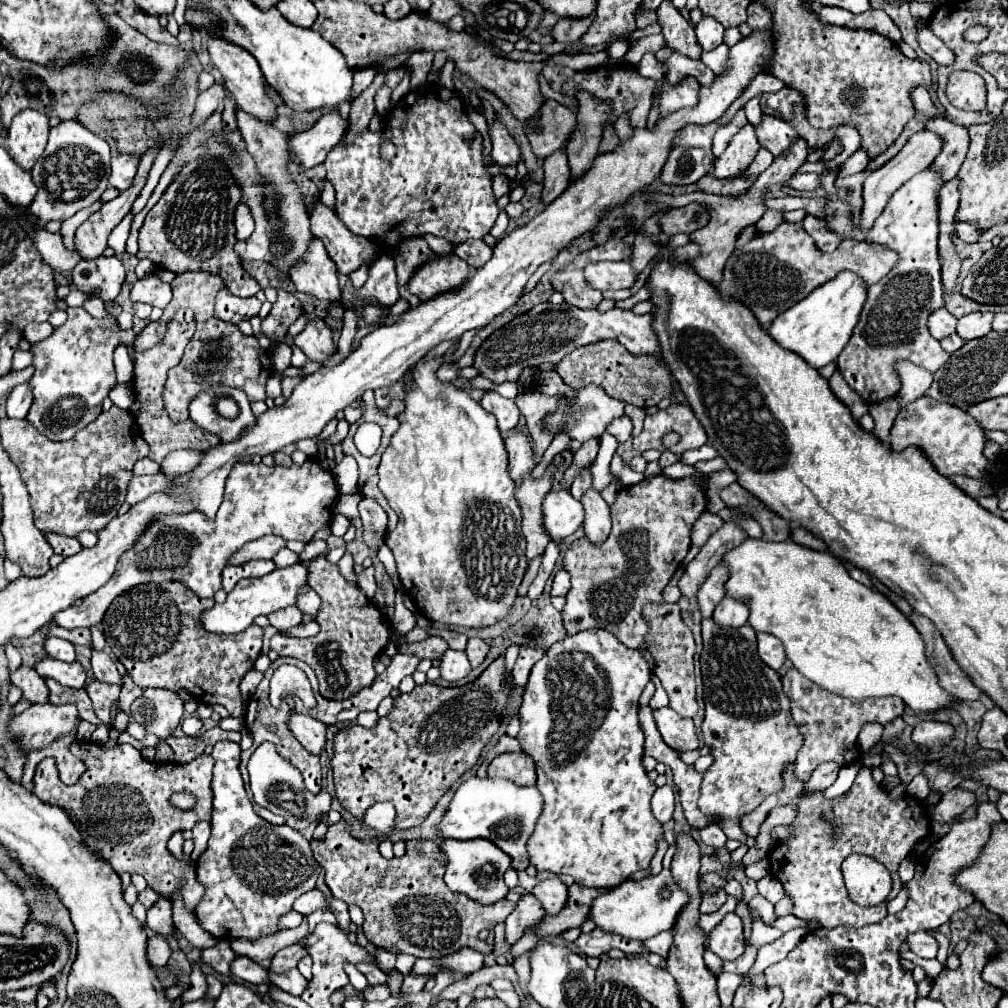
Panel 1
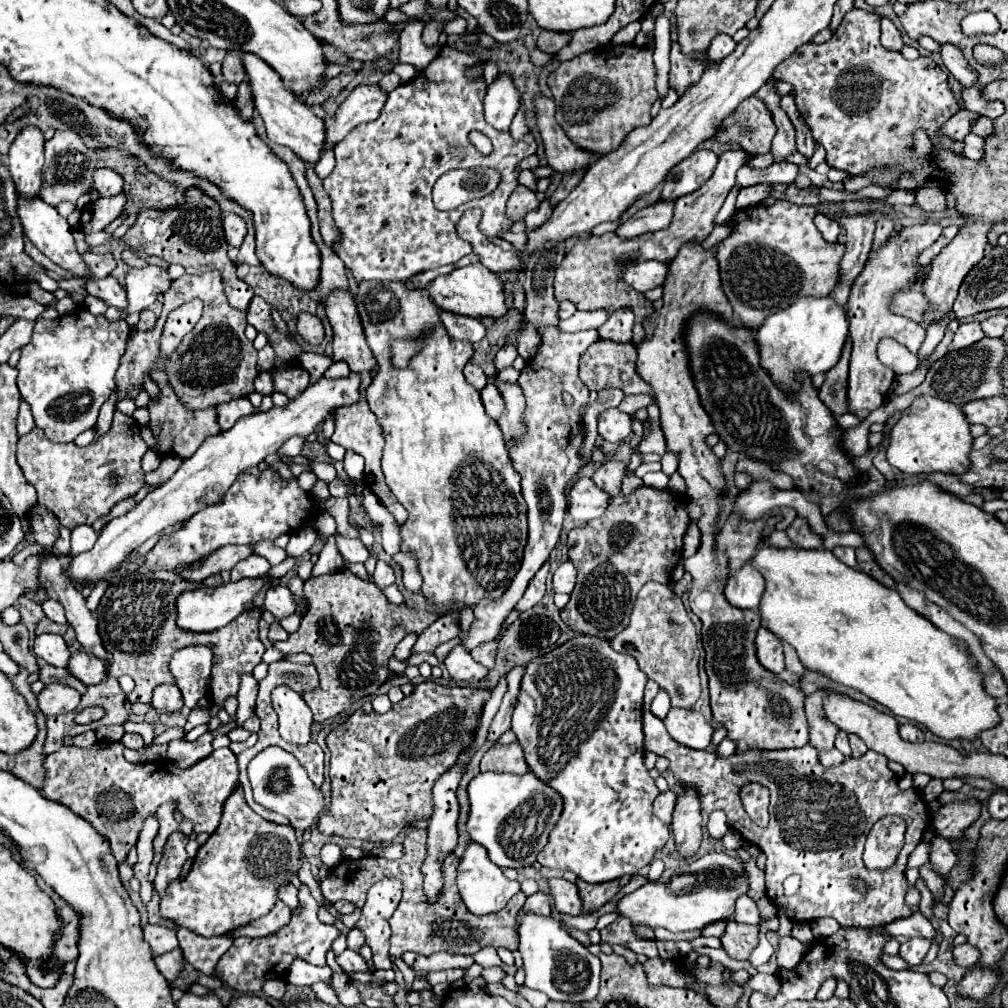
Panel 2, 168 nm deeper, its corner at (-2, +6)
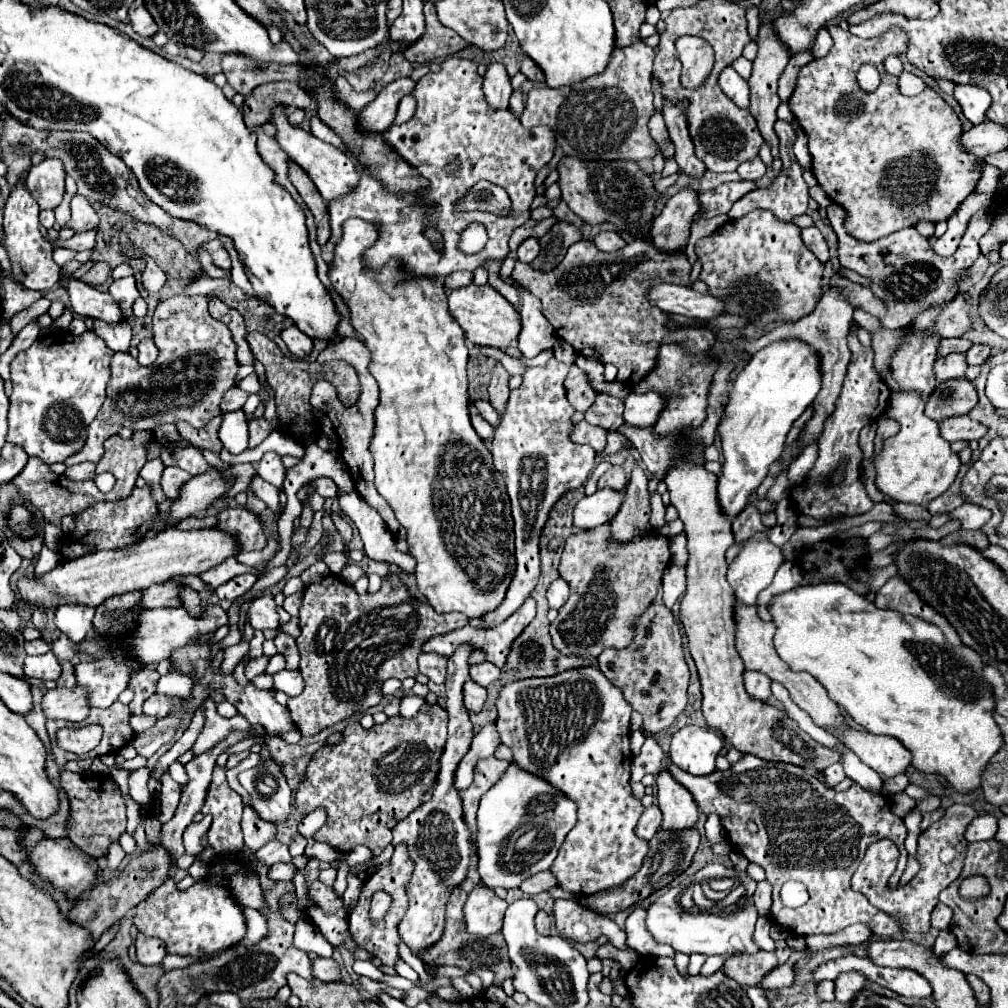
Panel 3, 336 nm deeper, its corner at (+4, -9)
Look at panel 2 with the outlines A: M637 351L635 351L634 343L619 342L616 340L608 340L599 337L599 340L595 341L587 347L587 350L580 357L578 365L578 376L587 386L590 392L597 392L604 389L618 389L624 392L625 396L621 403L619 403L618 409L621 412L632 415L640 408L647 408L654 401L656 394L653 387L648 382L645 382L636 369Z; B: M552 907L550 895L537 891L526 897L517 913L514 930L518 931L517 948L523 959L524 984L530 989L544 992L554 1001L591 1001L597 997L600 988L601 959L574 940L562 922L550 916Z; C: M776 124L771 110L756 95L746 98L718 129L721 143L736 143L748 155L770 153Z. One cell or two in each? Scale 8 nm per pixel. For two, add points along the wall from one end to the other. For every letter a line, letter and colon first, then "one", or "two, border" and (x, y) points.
A: two, border (625, 395), (648, 394), (653, 397)
B: two, border (549, 916), (526, 912), (519, 921), (518, 930)
C: one

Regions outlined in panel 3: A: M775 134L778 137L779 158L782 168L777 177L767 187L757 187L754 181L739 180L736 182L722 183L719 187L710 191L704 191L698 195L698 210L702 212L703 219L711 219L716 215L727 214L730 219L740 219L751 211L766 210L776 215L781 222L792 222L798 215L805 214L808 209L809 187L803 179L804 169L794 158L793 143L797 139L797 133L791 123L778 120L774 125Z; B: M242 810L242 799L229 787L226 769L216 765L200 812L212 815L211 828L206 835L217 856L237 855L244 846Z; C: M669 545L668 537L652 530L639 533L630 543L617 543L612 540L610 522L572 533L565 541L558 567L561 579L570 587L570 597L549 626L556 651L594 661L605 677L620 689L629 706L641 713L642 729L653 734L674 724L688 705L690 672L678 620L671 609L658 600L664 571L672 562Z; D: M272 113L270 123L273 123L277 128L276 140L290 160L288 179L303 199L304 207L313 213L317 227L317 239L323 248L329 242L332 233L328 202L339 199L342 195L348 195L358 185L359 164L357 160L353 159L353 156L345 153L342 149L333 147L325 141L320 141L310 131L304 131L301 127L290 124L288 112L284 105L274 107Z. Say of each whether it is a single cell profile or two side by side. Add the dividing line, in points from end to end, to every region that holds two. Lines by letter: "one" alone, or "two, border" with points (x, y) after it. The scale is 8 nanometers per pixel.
A: two, border (757, 188), (743, 194), (730, 207), (727, 213)
B: one
C: two, border (657, 600), (636, 620), (632, 641), (623, 648), (606, 648), (595, 661)
D: two, border (290, 162), (294, 162), (305, 172), (316, 190), (327, 202)

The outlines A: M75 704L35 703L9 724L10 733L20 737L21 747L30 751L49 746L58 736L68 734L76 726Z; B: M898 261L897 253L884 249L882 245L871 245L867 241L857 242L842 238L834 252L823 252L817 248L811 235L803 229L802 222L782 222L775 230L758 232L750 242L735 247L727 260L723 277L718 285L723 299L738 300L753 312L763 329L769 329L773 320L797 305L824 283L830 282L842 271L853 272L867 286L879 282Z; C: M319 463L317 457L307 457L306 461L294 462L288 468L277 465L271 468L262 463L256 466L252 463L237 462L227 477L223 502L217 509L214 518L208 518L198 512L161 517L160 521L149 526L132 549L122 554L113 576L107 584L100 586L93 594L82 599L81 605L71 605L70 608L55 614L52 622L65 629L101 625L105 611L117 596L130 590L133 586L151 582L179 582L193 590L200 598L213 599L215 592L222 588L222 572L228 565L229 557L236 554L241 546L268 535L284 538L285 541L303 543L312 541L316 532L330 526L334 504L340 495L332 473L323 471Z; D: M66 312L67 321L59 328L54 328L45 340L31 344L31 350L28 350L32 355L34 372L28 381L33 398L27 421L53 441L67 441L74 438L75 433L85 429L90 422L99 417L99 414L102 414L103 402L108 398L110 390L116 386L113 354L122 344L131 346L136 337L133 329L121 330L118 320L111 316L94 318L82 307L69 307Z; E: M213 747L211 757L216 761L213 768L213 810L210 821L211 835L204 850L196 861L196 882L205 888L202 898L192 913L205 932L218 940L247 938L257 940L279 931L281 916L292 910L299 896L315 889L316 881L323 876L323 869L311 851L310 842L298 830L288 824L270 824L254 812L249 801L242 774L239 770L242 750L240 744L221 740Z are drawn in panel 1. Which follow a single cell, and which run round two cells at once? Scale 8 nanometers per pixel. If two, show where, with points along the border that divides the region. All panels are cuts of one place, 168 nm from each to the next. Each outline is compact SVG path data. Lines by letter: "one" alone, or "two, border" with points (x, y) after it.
A: one
B: one
C: one
D: one
E: one

